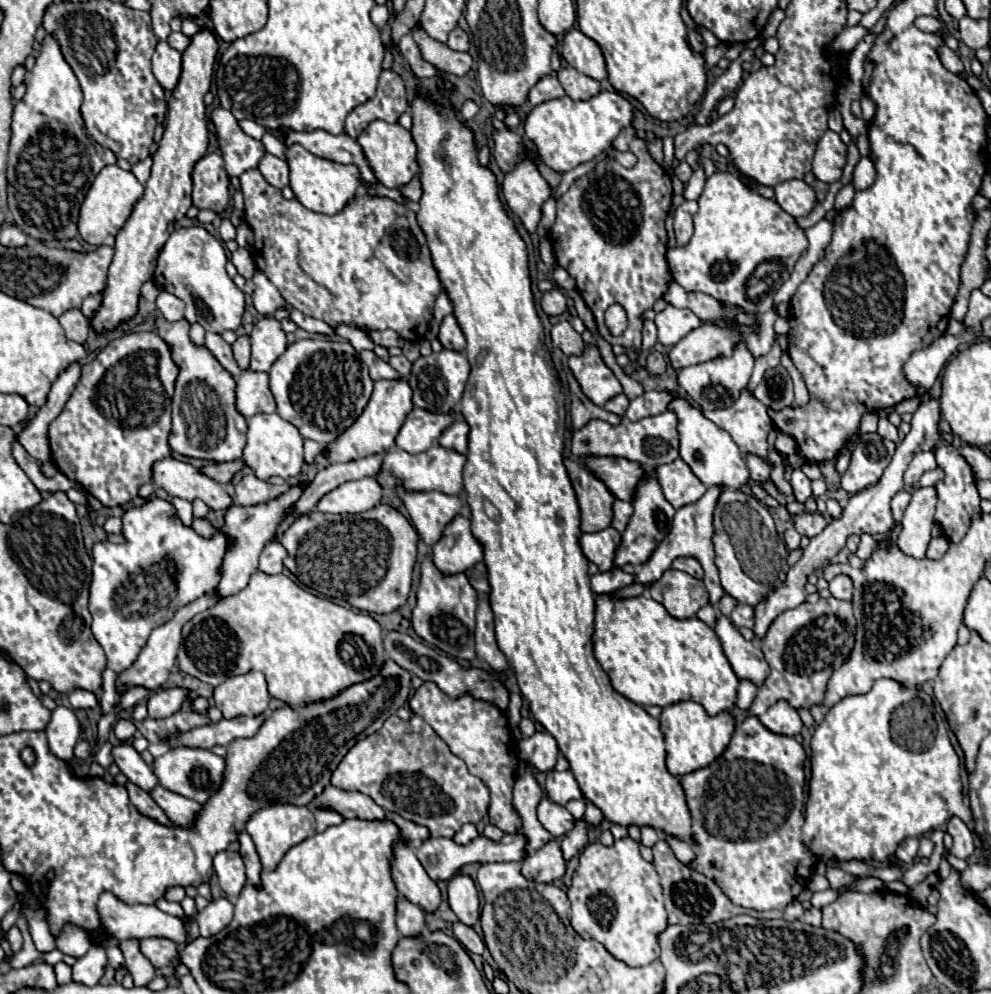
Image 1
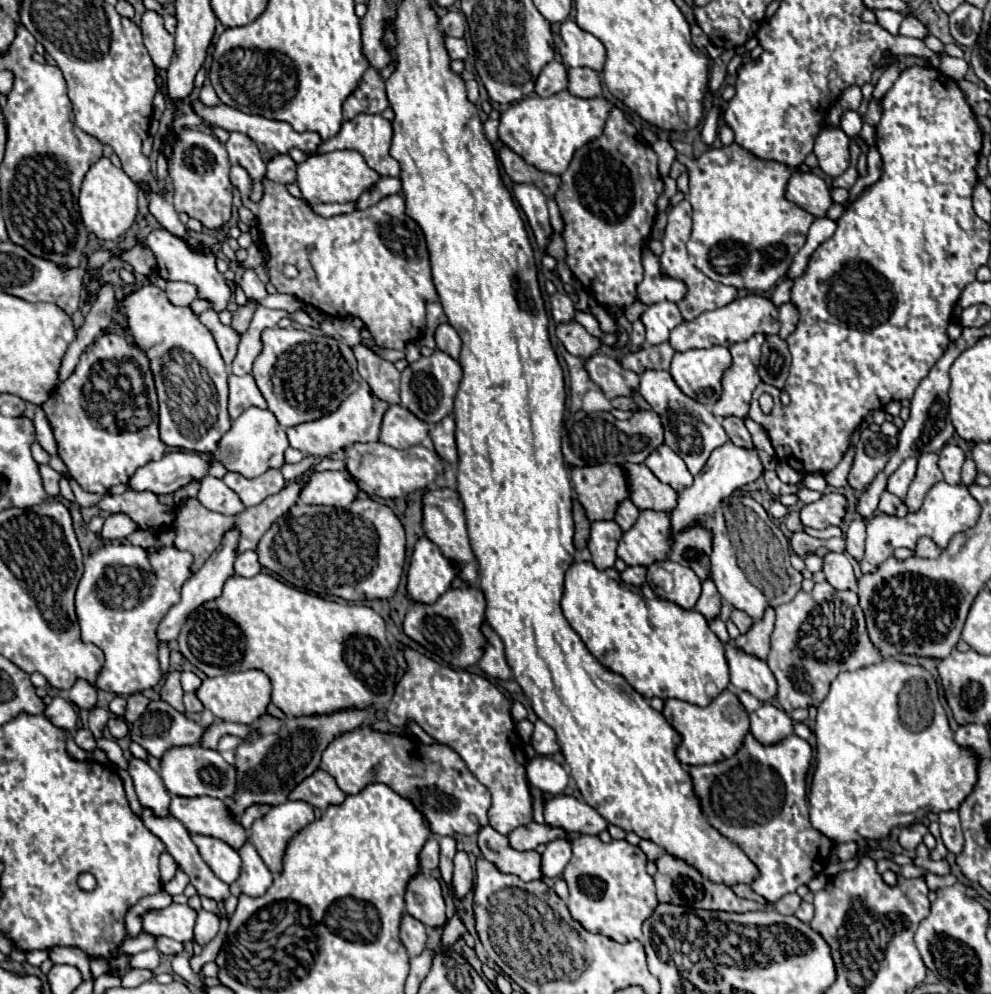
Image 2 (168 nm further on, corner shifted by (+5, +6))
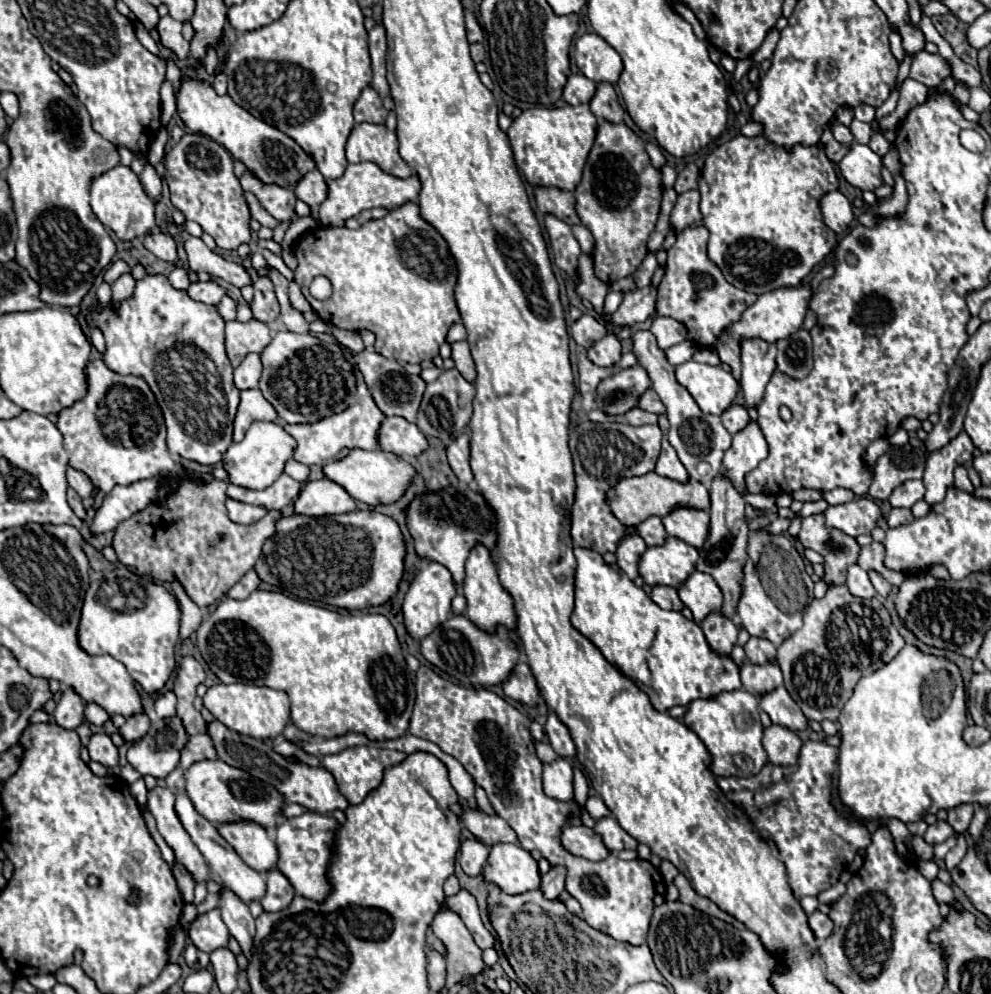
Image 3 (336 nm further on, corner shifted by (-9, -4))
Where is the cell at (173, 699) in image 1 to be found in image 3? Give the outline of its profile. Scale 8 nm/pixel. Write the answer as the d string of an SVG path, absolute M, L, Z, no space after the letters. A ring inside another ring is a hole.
M145 713L143 715L133 715L125 721L123 727L119 727L119 735L125 741L133 743L133 741L139 741L147 733L147 729L149 729L149 717Z

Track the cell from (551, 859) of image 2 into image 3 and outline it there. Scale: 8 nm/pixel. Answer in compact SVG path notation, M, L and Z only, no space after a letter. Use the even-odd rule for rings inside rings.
M563 867L549 869L549 873L541 877L539 891L543 893L545 899L559 899L561 893L565 891L565 869Z

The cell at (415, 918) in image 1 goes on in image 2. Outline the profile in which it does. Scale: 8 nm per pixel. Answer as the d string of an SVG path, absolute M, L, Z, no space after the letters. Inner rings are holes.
M405 913L401 919L399 935L401 935L401 941L403 941L403 945L411 957L419 955L425 949L425 941L427 941L425 925L419 919L411 917L409 913Z

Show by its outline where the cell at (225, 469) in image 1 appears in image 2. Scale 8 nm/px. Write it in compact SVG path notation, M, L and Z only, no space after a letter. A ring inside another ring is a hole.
M189 451L167 453L163 459L147 463L137 469L129 481L133 491L151 491L155 495L169 495L191 481L201 481L209 473L211 461Z

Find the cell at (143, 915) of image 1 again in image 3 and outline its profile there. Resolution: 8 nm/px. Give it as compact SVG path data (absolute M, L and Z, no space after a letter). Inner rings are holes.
M215 907L215 909L199 915L189 927L189 937L205 953L227 947L231 935L227 933L227 927L221 919L221 909Z

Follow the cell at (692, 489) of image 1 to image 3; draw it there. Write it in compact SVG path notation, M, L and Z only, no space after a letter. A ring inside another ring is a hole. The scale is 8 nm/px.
M663 439L663 443L661 443L661 455L657 459L655 473L669 477L669 479L675 479L675 481L681 481L681 483L685 483L689 479L683 463L679 461L675 449L671 447L671 443L667 439Z

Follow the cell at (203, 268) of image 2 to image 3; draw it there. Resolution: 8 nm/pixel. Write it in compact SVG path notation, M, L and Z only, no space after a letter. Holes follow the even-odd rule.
M147 233L143 237L143 245L145 249L149 249L153 255L157 255L159 259L165 259L169 263L177 263L177 243L171 235L165 233Z

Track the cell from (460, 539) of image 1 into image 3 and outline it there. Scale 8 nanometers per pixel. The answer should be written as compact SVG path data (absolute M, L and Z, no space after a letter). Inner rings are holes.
M429 563L421 573L417 573L417 577L413 579L409 591L405 593L403 599L403 623L407 633L421 641L423 637L427 637L435 627L439 627L443 621L447 621L451 617L451 599L455 597L455 585L451 579L451 573L439 565L439 563Z

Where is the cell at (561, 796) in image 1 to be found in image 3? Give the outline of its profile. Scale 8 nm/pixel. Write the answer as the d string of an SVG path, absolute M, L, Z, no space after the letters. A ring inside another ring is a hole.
M557 759L543 765L543 787L545 793L559 801L573 799L573 767L567 759Z

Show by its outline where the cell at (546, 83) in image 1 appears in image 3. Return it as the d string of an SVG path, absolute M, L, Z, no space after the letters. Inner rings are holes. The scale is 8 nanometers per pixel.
M577 73L577 75L569 75L567 79L567 85L563 89L563 99L569 103L569 105L581 105L581 103L589 103L595 95L595 89L597 89L597 83L587 79L585 75Z

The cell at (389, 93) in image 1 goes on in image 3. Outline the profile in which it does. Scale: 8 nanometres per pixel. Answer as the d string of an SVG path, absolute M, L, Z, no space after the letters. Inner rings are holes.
M365 87L355 101L353 115L357 123L385 123L387 109L383 107L381 97L375 93L373 87Z

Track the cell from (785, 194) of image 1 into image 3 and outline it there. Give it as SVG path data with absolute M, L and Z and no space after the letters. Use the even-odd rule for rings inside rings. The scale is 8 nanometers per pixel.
M831 191L821 199L821 213L823 213L823 221L827 223L827 227L833 229L839 237L847 233L855 221L849 199L839 191Z

